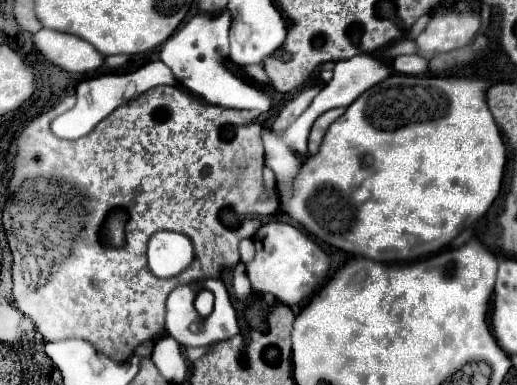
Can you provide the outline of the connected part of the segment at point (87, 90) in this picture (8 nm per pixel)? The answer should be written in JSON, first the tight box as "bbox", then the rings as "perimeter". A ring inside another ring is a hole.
{"bbox":[51,60,175,140],"perimeter":[[[161,60],[147,62],[145,66],[141,66],[141,68],[133,70],[133,72],[127,72],[127,74],[101,74],[101,76],[95,76],[91,80],[83,80],[75,88],[75,92],[77,92],[75,108],[71,108],[69,112],[65,112],[57,120],[53,120],[53,124],[51,124],[53,132],[57,136],[61,136],[61,138],[77,140],[77,138],[89,134],[115,108],[119,108],[127,100],[133,100],[139,94],[143,94],[143,92],[147,92],[147,90],[151,90],[151,88],[155,88],[159,84],[175,84],[173,72]]]}

